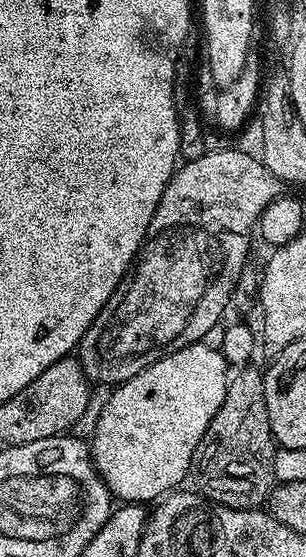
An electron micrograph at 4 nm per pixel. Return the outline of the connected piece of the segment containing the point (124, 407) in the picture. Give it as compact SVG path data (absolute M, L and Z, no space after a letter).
M200 343L198 345L186 345L177 351L168 353L157 363L145 367L145 371L133 375L133 379L124 381L123 384L116 385L110 390L111 398L104 403L103 410L100 411L99 418L95 421L95 434L89 437L89 448L91 450L91 462L94 463L95 469L99 473L99 478L107 484L107 489L112 498L118 499L123 503L148 503L147 501L151 500L151 502L154 502L156 499L172 492L176 487L182 486L179 484L182 483L183 476L186 478L192 472L192 461L195 460L195 452L198 449L198 445L202 443L202 437L205 435L210 421L217 415L217 411L225 399L228 380L229 364L220 350L215 347L210 349L207 343Z

